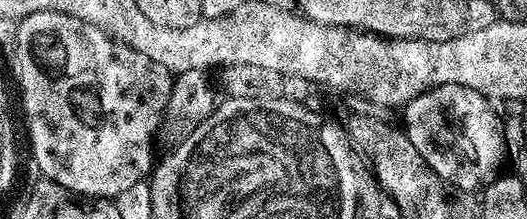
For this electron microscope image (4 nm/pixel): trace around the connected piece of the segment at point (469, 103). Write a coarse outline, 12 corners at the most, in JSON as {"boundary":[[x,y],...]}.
{"boundary":[[444,84],[404,107],[416,152],[461,190],[499,177],[491,99]]}

